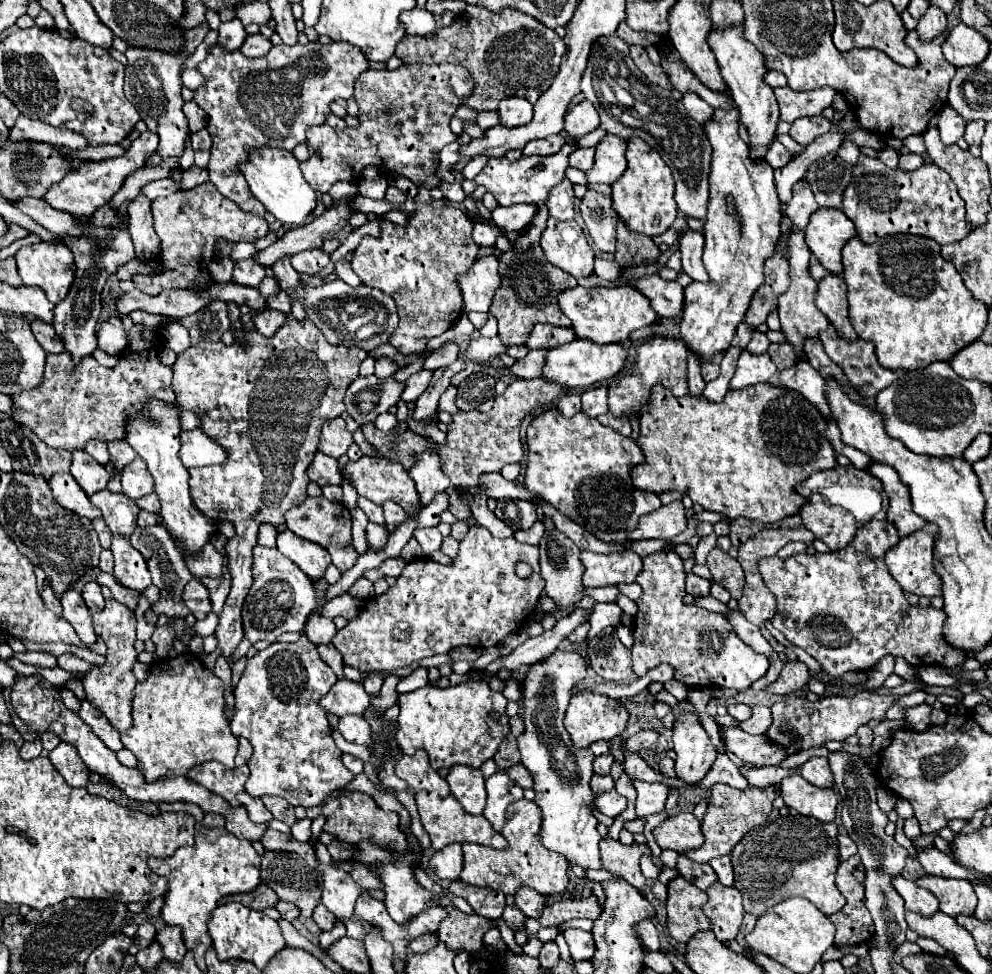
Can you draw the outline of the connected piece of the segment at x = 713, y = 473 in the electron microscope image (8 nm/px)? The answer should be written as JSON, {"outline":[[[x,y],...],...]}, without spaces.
{"outline":[[[767,382],[743,390],[729,390],[719,404],[709,402],[703,396],[677,398],[669,388],[657,384],[653,386],[649,408],[645,408],[639,422],[641,436],[637,444],[645,454],[645,464],[633,468],[633,484],[639,490],[655,494],[677,490],[705,510],[719,512],[731,520],[745,516],[749,520],[773,524],[797,514],[807,500],[797,494],[795,486],[807,480],[813,472],[837,466],[837,454],[825,436],[829,420],[799,392],[771,386]]]}

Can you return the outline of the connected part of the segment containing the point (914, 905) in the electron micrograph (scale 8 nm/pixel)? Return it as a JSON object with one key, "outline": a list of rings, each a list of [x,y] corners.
{"outline":[[[897,876],[893,880],[893,886],[903,896],[907,910],[911,910],[923,918],[929,918],[939,910],[939,900],[929,890],[919,888],[915,882],[905,880],[903,876]]]}

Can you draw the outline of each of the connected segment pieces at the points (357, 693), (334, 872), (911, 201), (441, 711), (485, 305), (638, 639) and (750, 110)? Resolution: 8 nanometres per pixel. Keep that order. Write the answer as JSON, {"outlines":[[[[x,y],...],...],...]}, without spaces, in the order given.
{"outlines":[[[[343,678],[335,682],[335,686],[329,690],[327,696],[319,700],[319,704],[337,718],[343,718],[347,714],[363,716],[371,706],[371,696],[365,692],[363,684]]],[[[317,844],[315,848],[317,854],[317,870],[323,872],[323,896],[321,902],[327,906],[329,912],[333,912],[335,918],[343,920],[343,918],[351,918],[353,916],[353,906],[357,896],[363,892],[347,872],[335,868],[331,864],[331,856],[327,852],[325,844]]],[[[859,156],[853,168],[853,180],[849,182],[849,188],[843,196],[843,212],[855,224],[857,236],[865,244],[873,244],[875,240],[893,234],[919,234],[933,238],[937,244],[951,244],[965,238],[971,232],[969,224],[965,224],[965,202],[957,194],[957,188],[953,180],[947,176],[947,172],[937,168],[935,164],[923,164],[913,172],[903,172],[899,168],[887,168],[877,158]]],[[[469,680],[449,688],[423,686],[419,690],[399,694],[399,728],[397,728],[397,744],[403,754],[413,756],[417,750],[425,750],[429,754],[429,762],[433,770],[451,768],[455,764],[465,764],[471,768],[479,768],[485,760],[493,758],[501,740],[509,734],[509,718],[505,714],[507,700],[501,692],[489,688],[485,680]]],[[[481,256],[473,266],[457,276],[457,284],[463,296],[463,312],[487,312],[497,284],[501,284],[495,256]]],[[[653,552],[645,556],[637,584],[643,588],[643,598],[637,602],[639,612],[633,628],[635,646],[631,650],[633,672],[637,676],[665,662],[675,668],[677,680],[687,686],[719,686],[743,692],[767,672],[767,656],[753,652],[721,614],[681,604],[685,598],[685,572],[683,560],[675,552]]],[[[735,22],[729,28],[713,28],[709,32],[709,46],[717,58],[721,76],[731,92],[733,102],[737,104],[739,112],[741,112],[741,122],[747,126],[749,130],[749,146],[751,146],[751,156],[753,158],[763,158],[767,146],[771,144],[771,140],[775,138],[775,126],[779,122],[779,106],[773,94],[773,88],[769,84],[765,84],[765,74],[767,74],[767,66],[765,66],[765,56],[743,36],[745,32],[745,24],[743,22]]]]}

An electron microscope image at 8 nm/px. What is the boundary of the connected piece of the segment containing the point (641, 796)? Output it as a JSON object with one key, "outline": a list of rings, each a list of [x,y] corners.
{"outline":[[[633,780],[633,786],[637,790],[637,816],[645,818],[649,814],[655,814],[655,812],[661,812],[665,808],[665,800],[667,800],[667,792],[669,788],[665,784],[649,784],[649,782],[637,782]]]}

